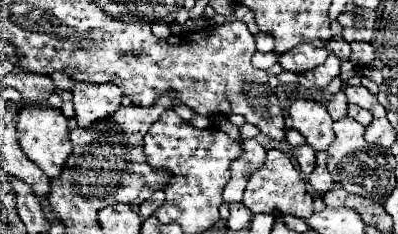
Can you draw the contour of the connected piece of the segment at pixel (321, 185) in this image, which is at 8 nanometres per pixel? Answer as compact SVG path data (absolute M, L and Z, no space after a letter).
M323 151L317 153L317 165L315 165L313 173L307 179L309 179L309 183L313 185L313 189L317 193L325 193L325 191L331 189L333 179L331 179L331 173L327 169L327 153L323 153Z

